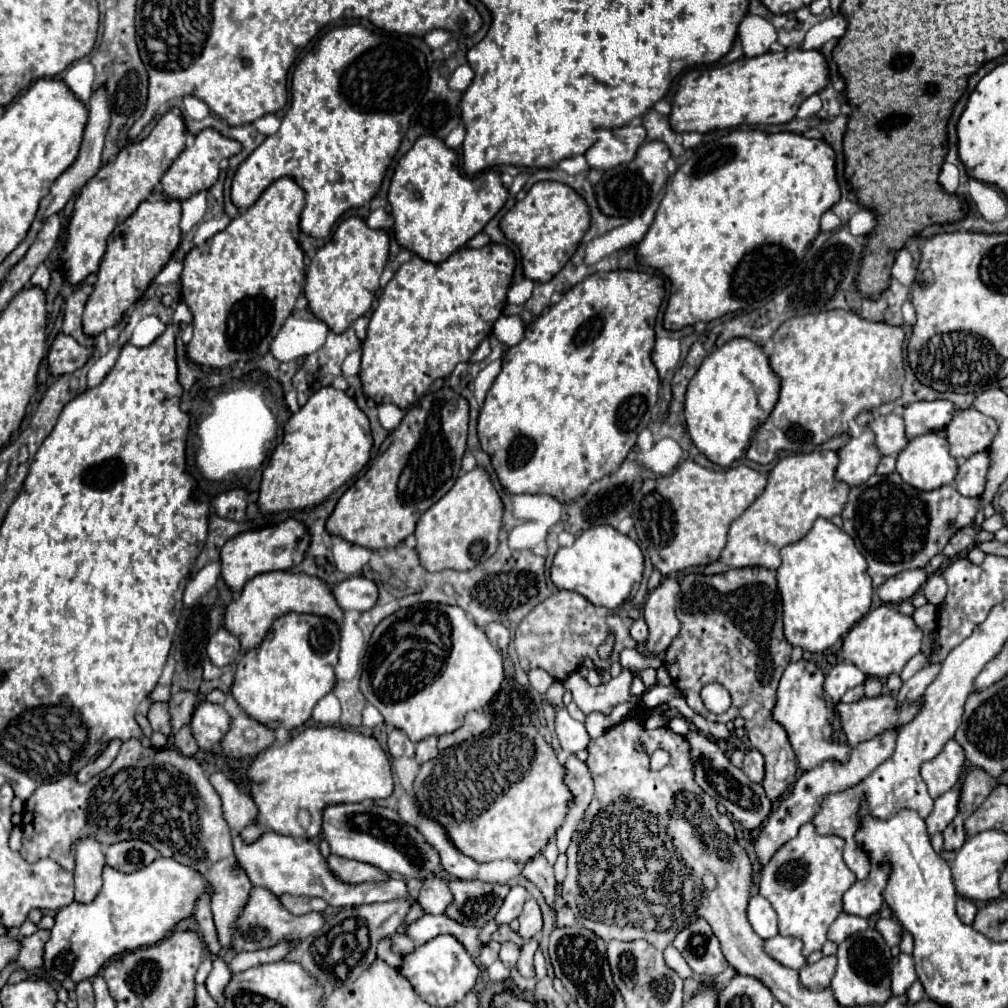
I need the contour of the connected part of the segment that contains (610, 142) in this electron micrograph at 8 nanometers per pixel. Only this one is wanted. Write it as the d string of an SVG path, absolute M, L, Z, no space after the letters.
M629 124L613 130L597 128L595 142L585 152L585 160L593 170L609 170L619 164L631 162L643 142L645 132L641 124Z

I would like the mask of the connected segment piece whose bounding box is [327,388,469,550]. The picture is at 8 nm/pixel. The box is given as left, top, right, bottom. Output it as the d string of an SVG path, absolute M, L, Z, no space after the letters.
M441 388L437 392L425 394L419 400L419 406L421 410L417 410L417 406L407 410L401 424L381 444L369 470L363 476L359 476L355 484L349 486L349 490L339 498L333 514L327 520L329 534L341 536L351 544L359 544L369 550L381 550L389 546L395 548L409 534L413 534L419 516L451 490L451 484L455 484L459 476L461 458L465 452L469 404L463 396L459 396L451 388Z

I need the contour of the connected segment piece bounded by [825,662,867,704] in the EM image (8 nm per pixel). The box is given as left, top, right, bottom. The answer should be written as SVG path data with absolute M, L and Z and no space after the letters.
M839 662L839 664L833 666L833 670L829 672L829 676L825 678L825 692L837 704L841 700L841 696L849 688L855 688L855 686L863 684L865 678L867 676L855 664L851 664L851 662Z

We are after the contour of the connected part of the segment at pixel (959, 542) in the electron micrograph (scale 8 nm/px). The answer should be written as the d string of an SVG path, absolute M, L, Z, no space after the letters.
M967 526L967 528L961 528L959 532L955 532L955 536L947 542L947 546L943 548L941 554L943 554L945 558L953 560L953 558L957 558L959 554L963 554L967 548L975 546L977 542L981 542L981 540L991 540L991 538L993 538L993 534L987 534L987 532L983 532L983 530L975 528L975 526Z

